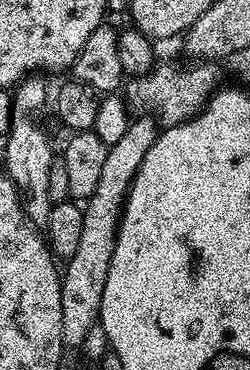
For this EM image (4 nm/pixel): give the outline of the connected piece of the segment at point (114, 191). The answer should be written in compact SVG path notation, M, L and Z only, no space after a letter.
M131 118L128 129L120 141L109 144L110 152L100 172L96 193L85 200L82 216L84 229L80 232L80 245L70 259L65 260L61 272L60 309L62 310L62 346L67 352L77 352L85 343L88 329L99 322L104 301L104 285L108 282L108 269L112 265L112 249L116 249L118 223L122 220L122 208L126 194L147 155L148 149L158 139L160 127L153 118Z

